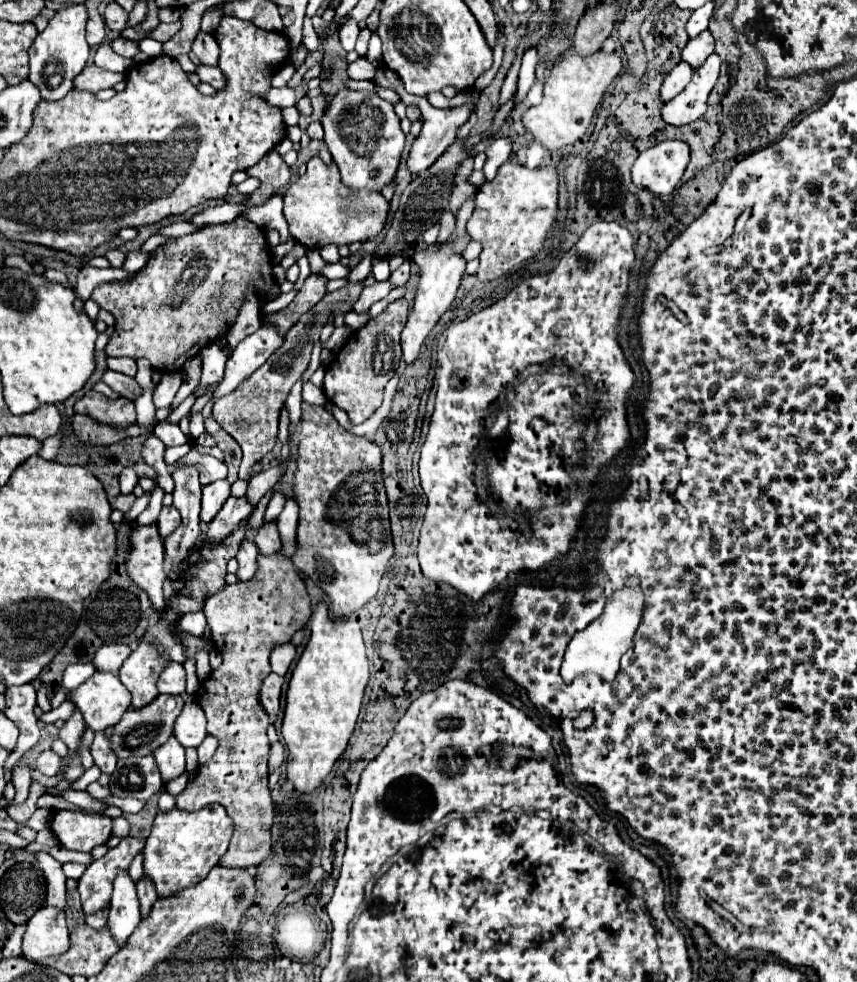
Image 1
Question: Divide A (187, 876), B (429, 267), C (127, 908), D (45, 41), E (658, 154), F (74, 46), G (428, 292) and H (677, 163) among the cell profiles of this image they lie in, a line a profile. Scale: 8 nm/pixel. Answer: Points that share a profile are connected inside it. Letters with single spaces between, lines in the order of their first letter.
A
B G
C
D F
E H

